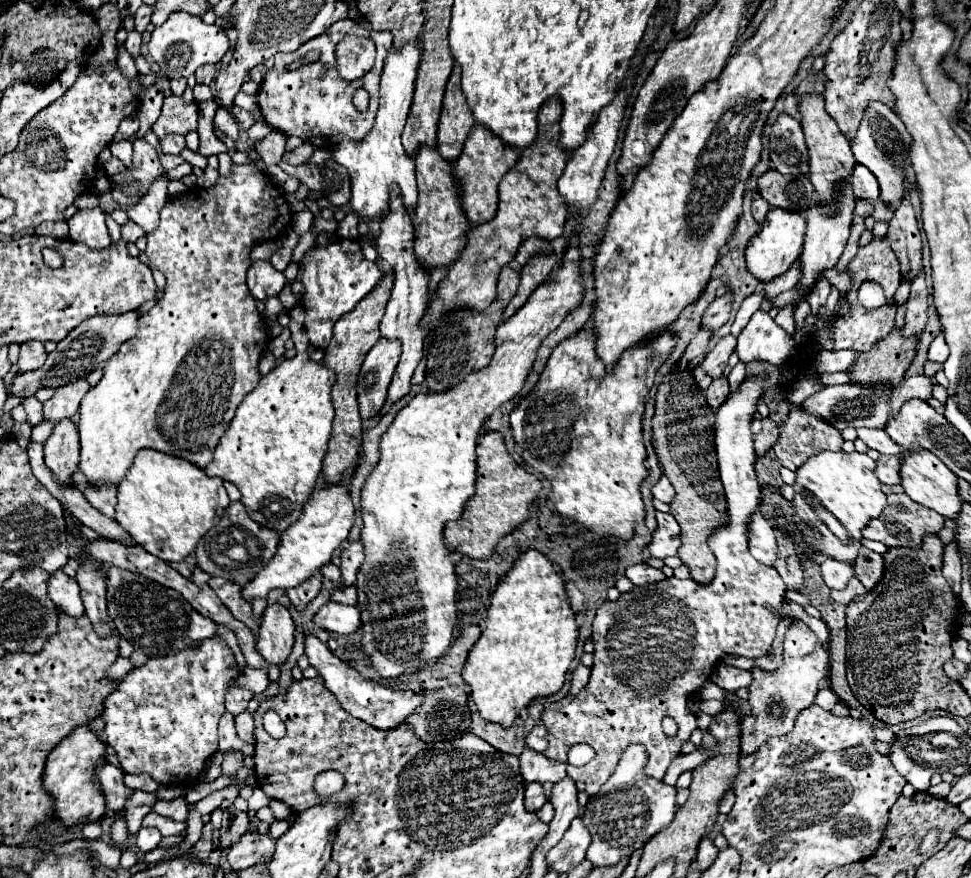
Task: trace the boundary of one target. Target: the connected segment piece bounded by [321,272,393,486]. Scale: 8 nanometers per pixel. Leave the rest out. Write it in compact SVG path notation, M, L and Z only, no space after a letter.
M393 272L385 274L379 282L379 286L375 286L375 290L371 290L371 294L367 294L367 298L363 298L363 302L359 302L359 306L355 306L355 310L351 310L351 314L345 314L333 326L333 338L325 350L323 366L327 366L329 370L335 372L335 384L331 388L331 402L335 408L335 420L333 420L329 450L325 454L323 472L321 472L325 478L325 486L345 482L359 462L361 418L359 418L359 408L357 408L357 398L355 398L355 382L357 382L357 374L359 374L365 354L381 338L377 328L379 328L381 316L385 312L385 306L387 306L389 294L391 294L391 286L393 286Z

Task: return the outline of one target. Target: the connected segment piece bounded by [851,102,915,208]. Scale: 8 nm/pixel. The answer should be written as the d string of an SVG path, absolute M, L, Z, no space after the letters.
M869 102L869 106L863 112L861 126L855 138L851 140L851 150L855 160L867 166L875 174L881 186L881 200L889 202L893 208L899 206L899 200L903 198L905 190L915 188L915 172L907 162L907 142L911 142L911 138L907 138L907 130L903 130L903 122L883 102Z

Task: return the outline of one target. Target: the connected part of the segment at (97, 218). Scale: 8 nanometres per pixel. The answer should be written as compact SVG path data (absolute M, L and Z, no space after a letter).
M101 208L79 210L67 220L67 224L69 224L69 238L73 242L85 244L87 248L93 248L93 250L103 250L111 244Z

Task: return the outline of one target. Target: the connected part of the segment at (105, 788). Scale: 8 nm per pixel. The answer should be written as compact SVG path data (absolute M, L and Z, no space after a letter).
M105 764L97 772L97 780L107 800L107 812L111 814L111 810L123 810L123 798L127 796L127 786L123 784L123 770L113 764Z

